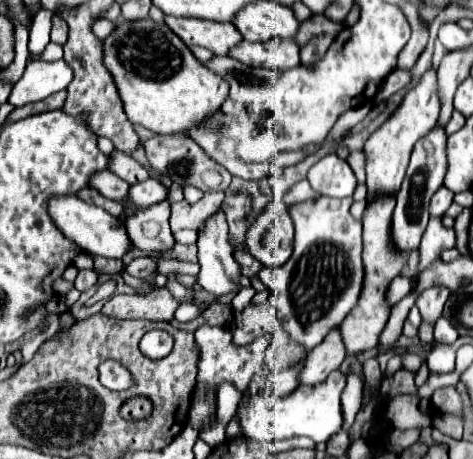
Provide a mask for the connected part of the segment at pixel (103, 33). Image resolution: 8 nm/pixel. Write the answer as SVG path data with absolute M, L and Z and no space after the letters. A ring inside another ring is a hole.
M103 18L96 20L92 25L93 33L100 39L106 38L108 34L112 33L114 28L116 28L115 23Z

